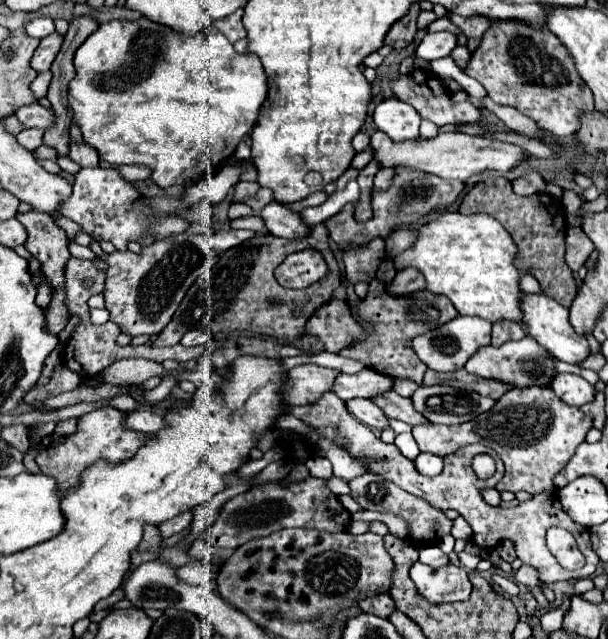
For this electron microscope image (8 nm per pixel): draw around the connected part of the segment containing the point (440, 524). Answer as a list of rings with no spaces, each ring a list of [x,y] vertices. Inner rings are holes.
[[[365,473],[361,477],[355,477],[353,481],[349,481],[349,487],[351,487],[351,497],[363,509],[373,509],[373,511],[379,511],[379,513],[391,513],[391,515],[397,515],[397,517],[405,519],[407,525],[409,525],[409,541],[415,543],[417,547],[425,547],[425,545],[433,545],[433,543],[439,545],[441,539],[451,533],[453,521],[449,517],[445,517],[445,513],[441,513],[439,509],[421,501],[419,497],[413,497],[411,493],[399,489],[397,485],[387,483],[379,475]]]

